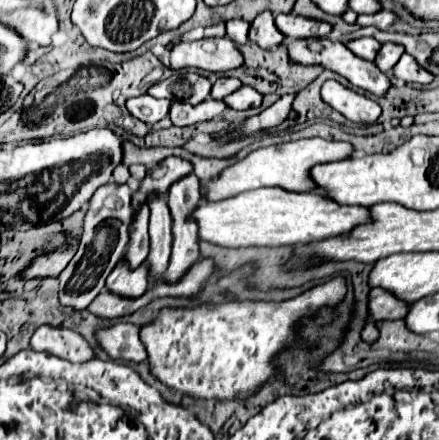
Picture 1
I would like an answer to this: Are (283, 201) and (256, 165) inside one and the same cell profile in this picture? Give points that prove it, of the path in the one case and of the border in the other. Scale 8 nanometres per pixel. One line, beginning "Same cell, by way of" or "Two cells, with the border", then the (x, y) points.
Two cells, with the border (207, 201), (225, 200), (226, 198), (239, 196), (244, 192), (267, 187), (280, 187), (290, 192), (309, 192), (315, 189)

